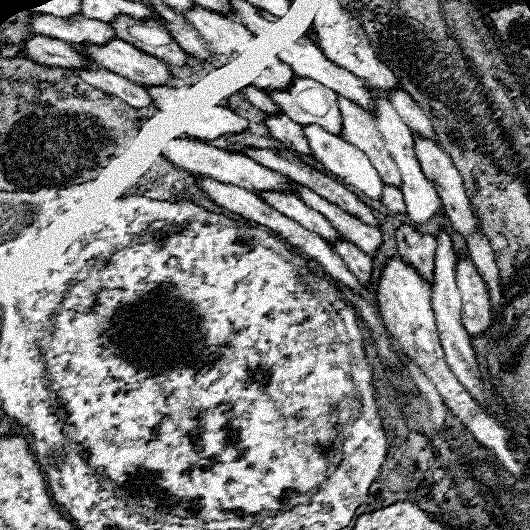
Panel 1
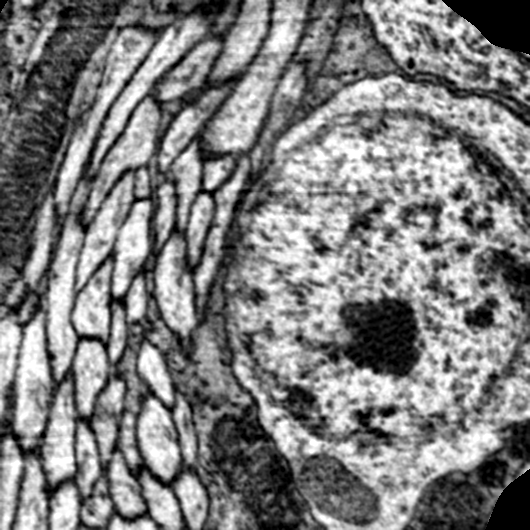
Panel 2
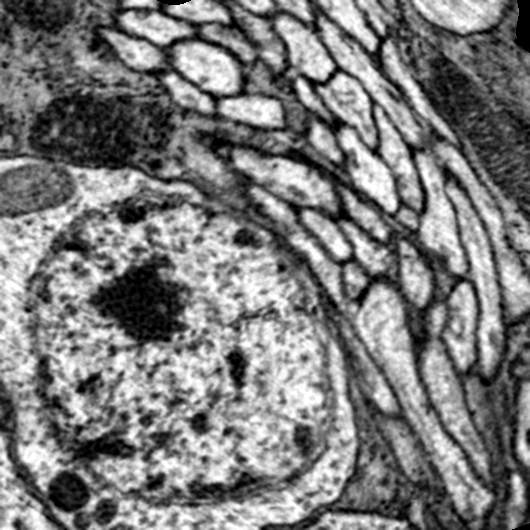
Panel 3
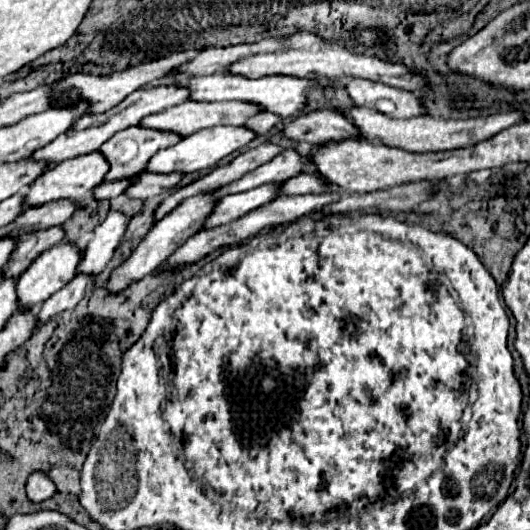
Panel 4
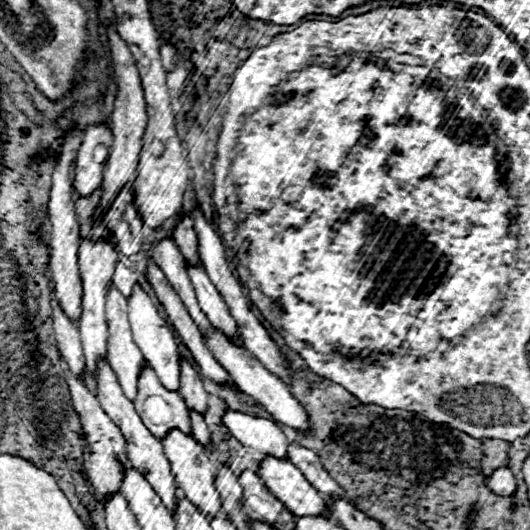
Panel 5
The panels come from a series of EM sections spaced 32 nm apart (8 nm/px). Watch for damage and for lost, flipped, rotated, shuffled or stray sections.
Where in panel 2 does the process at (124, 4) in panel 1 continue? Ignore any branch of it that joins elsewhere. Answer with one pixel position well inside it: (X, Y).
(125, 488)

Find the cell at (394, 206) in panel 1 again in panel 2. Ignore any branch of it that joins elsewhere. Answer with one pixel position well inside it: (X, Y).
(143, 187)

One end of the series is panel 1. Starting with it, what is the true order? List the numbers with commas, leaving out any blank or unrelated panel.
1, 5, 4, 3, 2

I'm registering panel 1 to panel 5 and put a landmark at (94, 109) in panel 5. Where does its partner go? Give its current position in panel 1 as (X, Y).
(496, 352)

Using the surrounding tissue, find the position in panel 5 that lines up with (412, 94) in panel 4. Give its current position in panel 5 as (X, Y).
(88, 126)

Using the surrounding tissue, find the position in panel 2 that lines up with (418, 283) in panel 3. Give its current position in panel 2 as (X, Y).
(179, 130)

